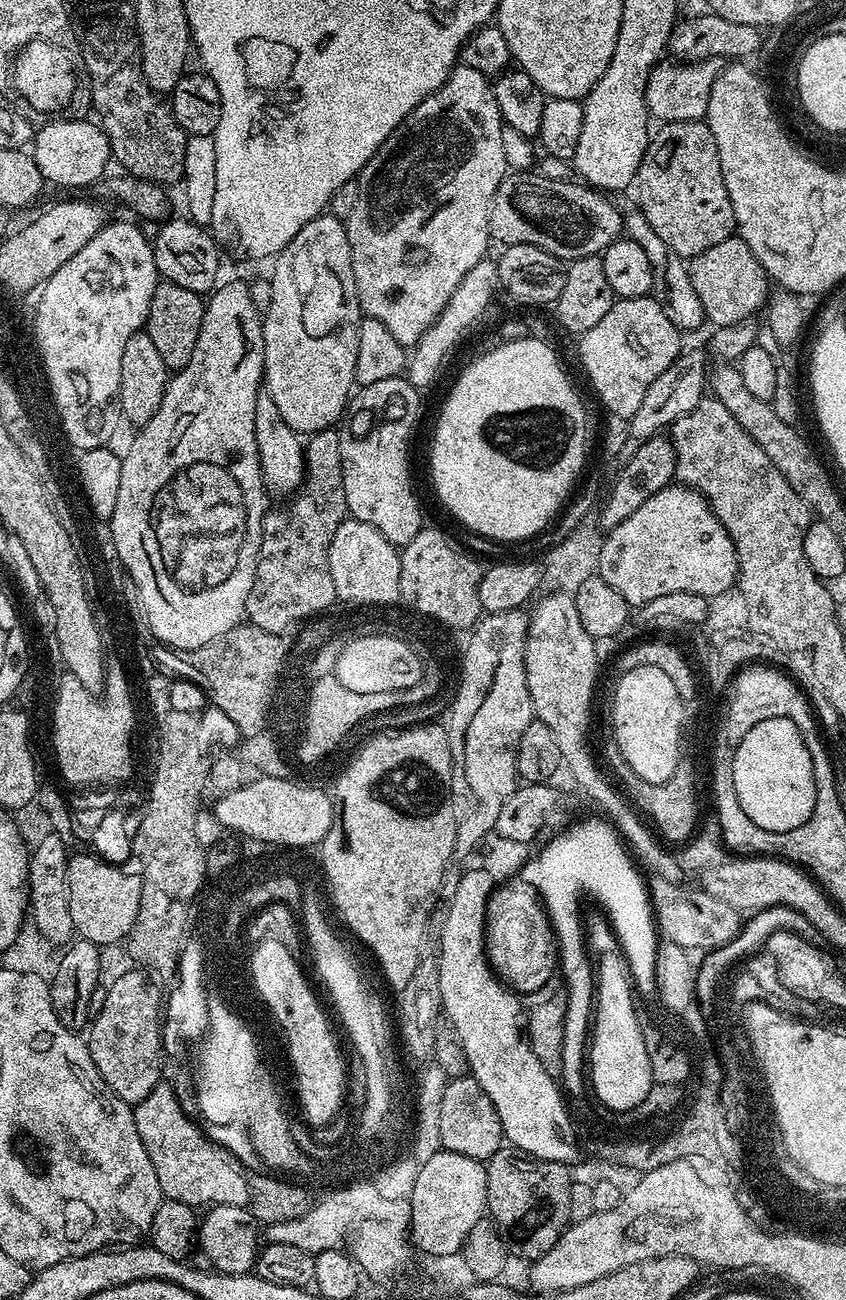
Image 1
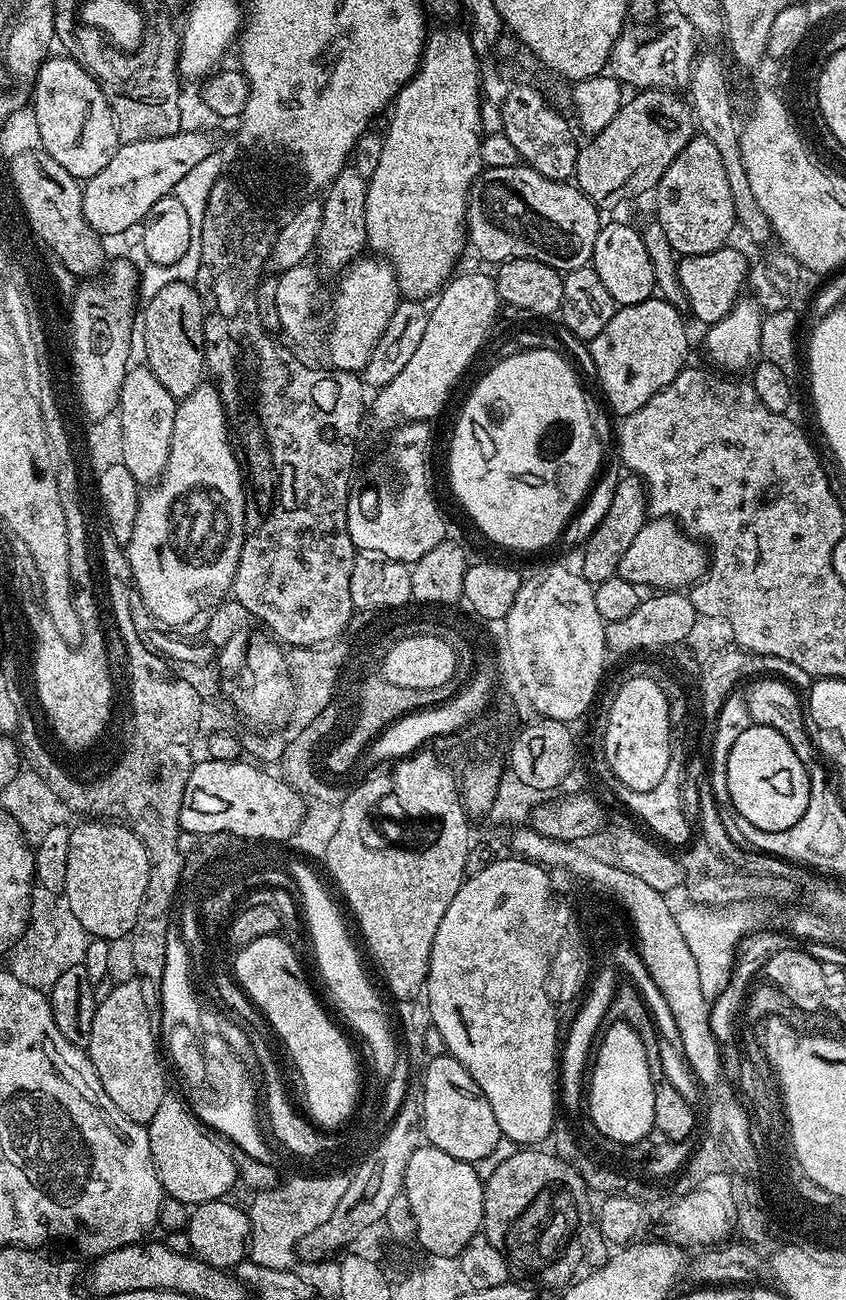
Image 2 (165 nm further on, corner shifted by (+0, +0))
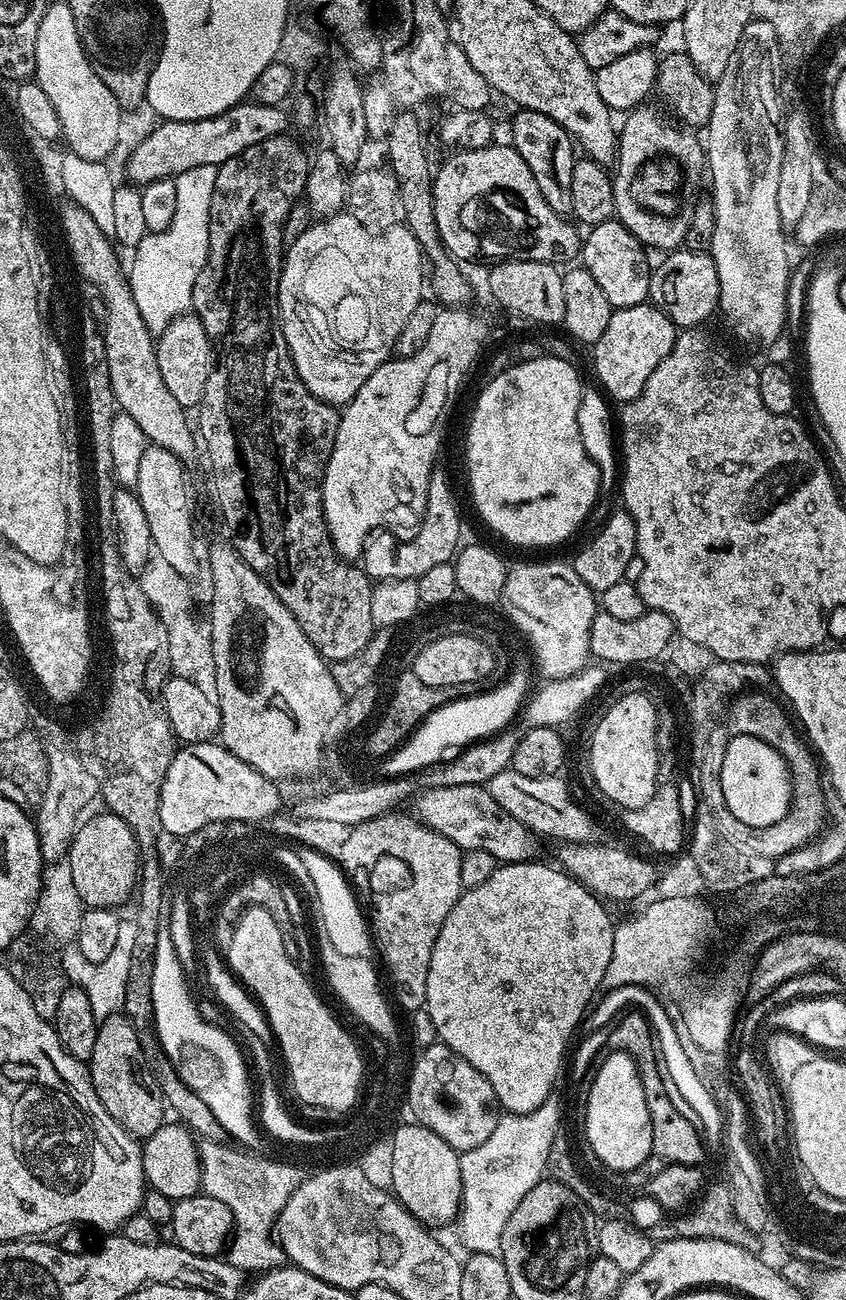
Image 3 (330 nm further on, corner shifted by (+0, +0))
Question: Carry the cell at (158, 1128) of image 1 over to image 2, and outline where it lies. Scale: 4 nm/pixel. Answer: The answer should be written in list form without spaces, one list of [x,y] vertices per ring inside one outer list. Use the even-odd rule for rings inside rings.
[[[175,1094],[164,1096],[158,1111],[154,1113],[154,1118],[146,1126],[150,1138],[150,1154],[154,1158],[154,1170],[158,1170],[160,1184],[173,1200],[189,1206],[223,1200],[229,1195],[228,1191],[238,1184],[232,1156],[228,1153],[227,1147],[223,1143],[220,1145],[221,1141],[200,1122],[189,1101],[185,1100],[179,1100]]]

